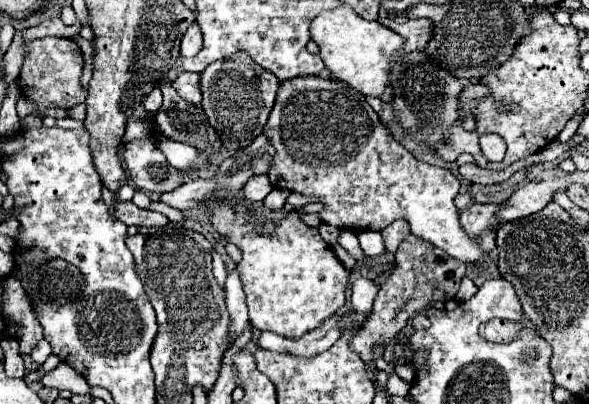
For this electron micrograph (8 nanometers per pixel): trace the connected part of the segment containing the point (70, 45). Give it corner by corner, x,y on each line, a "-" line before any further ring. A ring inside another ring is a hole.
45,36
27,44
27,58
19,74
19,86
23,94
33,100
41,110
43,108
73,108
75,104
85,102
87,90
81,86
83,74
83,54
75,40

